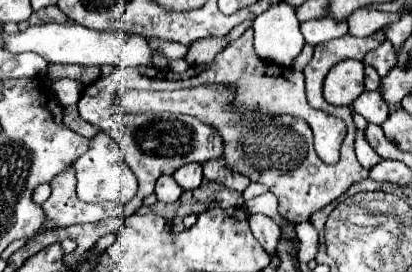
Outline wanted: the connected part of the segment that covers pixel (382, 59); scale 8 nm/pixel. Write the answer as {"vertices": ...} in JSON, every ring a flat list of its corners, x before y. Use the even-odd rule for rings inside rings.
{"vertices":[[385,40,385,42,379,44,375,50,371,50,371,52,365,56,363,62,365,62,365,64,371,64,371,66,379,72,379,76,387,74,387,70,389,70,391,66,395,66,395,48,393,48,393,44,391,44,389,40]]}

